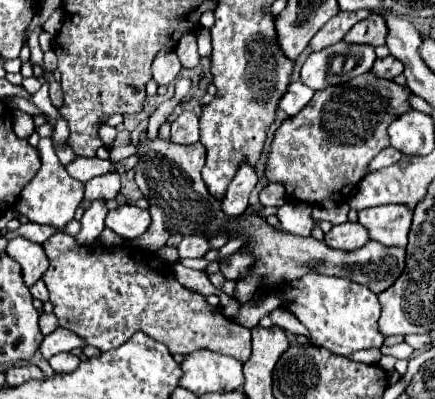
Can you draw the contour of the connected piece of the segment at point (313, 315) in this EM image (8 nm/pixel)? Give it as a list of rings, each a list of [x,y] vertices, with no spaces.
[[[306,274],[298,280],[280,286],[282,304],[292,312],[312,334],[312,344],[322,346],[338,356],[346,356],[362,348],[380,348],[384,336],[378,332],[380,302],[374,292],[346,278],[332,278],[322,274]]]

